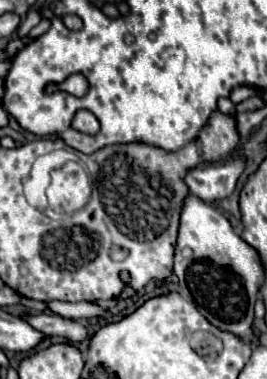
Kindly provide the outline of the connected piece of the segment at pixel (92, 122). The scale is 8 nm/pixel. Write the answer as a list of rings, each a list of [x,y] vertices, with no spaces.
[[[76,111],[72,119],[72,129],[80,133],[96,133],[98,131],[98,119],[90,111]]]

